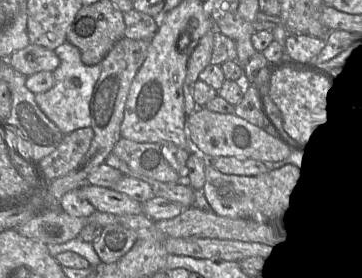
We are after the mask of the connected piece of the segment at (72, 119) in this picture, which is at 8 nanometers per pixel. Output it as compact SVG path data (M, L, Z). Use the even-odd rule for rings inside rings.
M67 41L58 46L54 52L60 59L60 65L52 72L54 85L48 91L36 94L35 100L44 114L64 135L67 135L77 129L91 127L90 99L102 70L100 64L85 65L79 49ZM74 78L80 81L79 86L74 85Z

